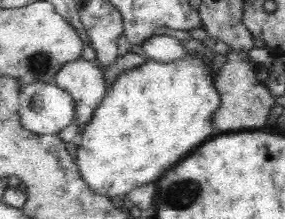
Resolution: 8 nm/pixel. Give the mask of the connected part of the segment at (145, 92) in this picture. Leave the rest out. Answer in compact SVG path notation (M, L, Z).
M188 53L182 55L177 60L153 60L146 59L139 67L131 68L130 71L124 71L122 75L118 75L118 79L114 80L106 89L106 95L102 99L100 105L94 110L93 118L90 119L88 125L79 131L75 142L77 144L76 159L78 167L81 168L82 179L93 188L95 192L103 196L109 196L110 199L115 195L125 197L132 189L144 185L144 183L157 183L157 181L179 161L182 161L188 155L194 153L197 147L200 147L206 140L209 140L216 135L216 128L214 128L213 113L216 111L221 103L221 92L217 90L214 77L210 75L212 67L208 67L206 59Z

